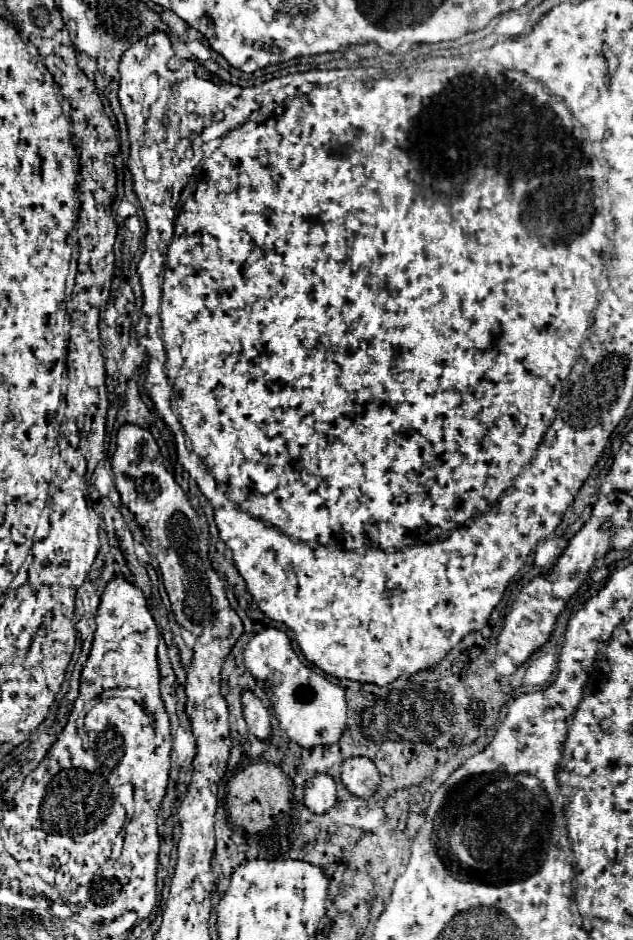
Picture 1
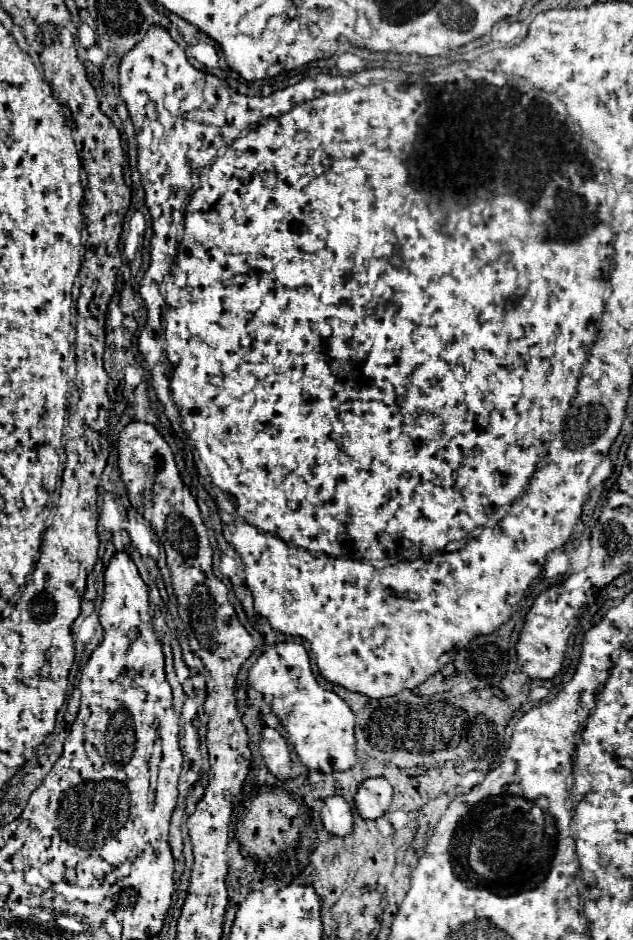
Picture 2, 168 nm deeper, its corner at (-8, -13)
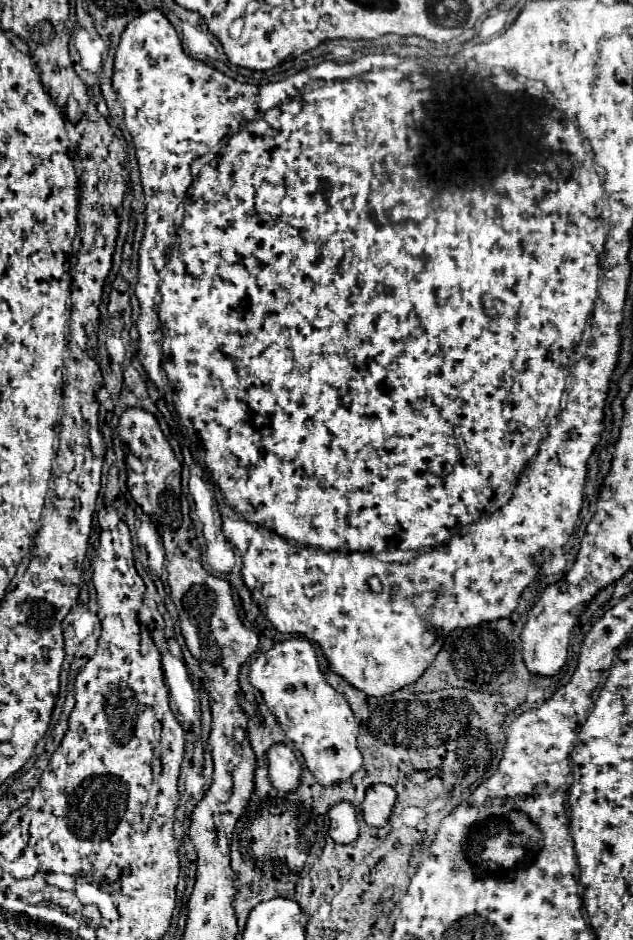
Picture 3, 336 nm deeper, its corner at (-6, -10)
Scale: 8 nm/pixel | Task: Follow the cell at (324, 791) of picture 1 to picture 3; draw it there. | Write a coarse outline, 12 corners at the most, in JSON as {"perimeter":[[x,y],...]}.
{"perimeter":[[341,801],[329,811],[329,835],[335,843],[359,837],[357,811]]}

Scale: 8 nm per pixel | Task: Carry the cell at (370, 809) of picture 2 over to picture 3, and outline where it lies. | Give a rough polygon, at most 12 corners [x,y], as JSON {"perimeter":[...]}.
{"perimeter":[[379,783],[367,789],[365,823],[385,827],[397,793]]}

